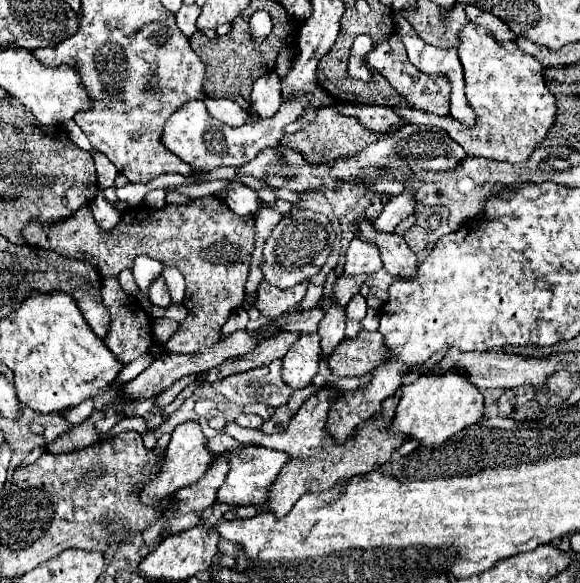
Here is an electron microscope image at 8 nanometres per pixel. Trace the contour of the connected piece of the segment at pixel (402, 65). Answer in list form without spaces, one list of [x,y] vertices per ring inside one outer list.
[[[393,34],[387,42],[381,42],[377,44],[369,54],[367,54],[367,64],[375,70],[379,70],[387,80],[389,84],[403,96],[409,100],[409,104],[413,108],[421,108],[425,112],[433,112],[437,116],[447,116],[449,114],[449,94],[451,94],[451,88],[449,88],[449,82],[447,78],[427,78],[427,74],[419,72],[407,58],[407,52],[405,52],[405,46],[403,42],[399,42],[399,36]]]

